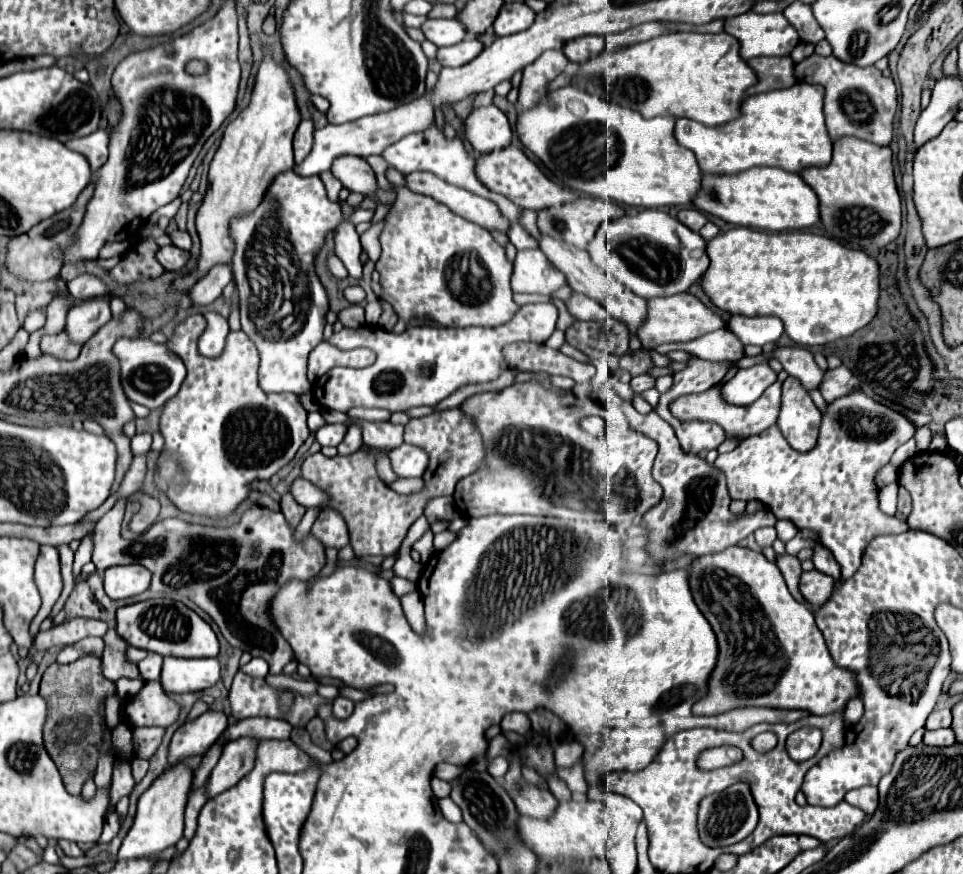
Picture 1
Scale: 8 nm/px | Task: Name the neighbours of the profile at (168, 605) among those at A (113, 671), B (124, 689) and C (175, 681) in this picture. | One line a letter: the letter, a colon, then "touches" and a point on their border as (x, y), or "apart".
A: touches (121, 637)
B: apart
C: touches (193, 657)

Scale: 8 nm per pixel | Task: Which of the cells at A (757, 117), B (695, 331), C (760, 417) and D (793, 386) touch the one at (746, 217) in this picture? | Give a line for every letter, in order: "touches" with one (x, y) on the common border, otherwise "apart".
A: touches (752, 168)
B: apart
C: apart
D: apart

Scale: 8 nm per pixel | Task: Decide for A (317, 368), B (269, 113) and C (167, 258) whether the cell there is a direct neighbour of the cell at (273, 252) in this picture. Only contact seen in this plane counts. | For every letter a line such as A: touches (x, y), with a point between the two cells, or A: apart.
A: touches (307, 364)
B: touches (250, 211)
C: apart

